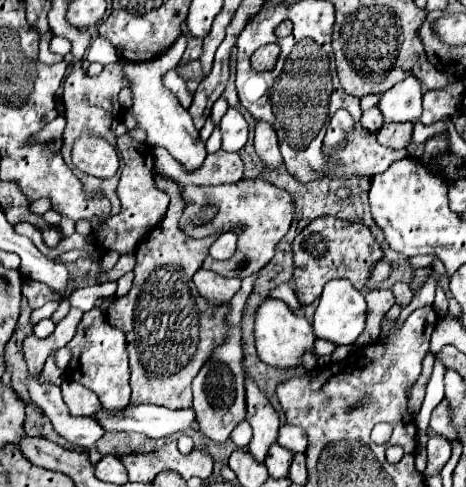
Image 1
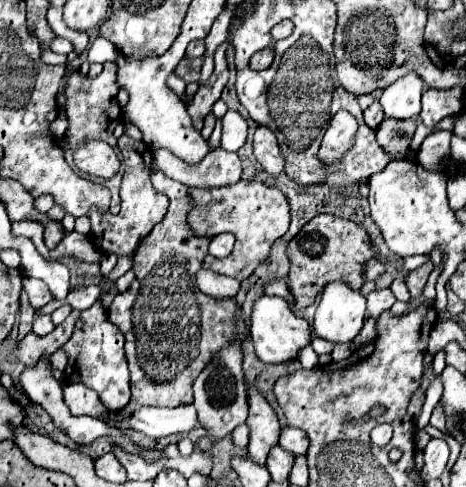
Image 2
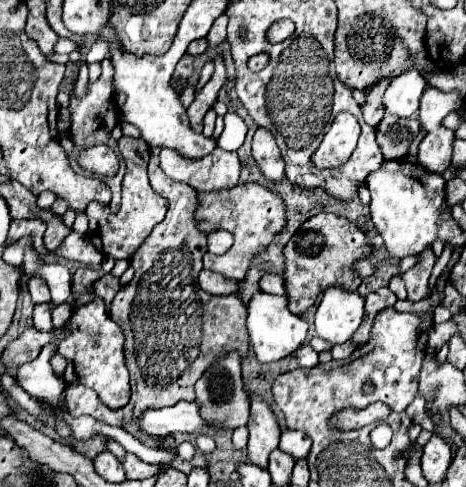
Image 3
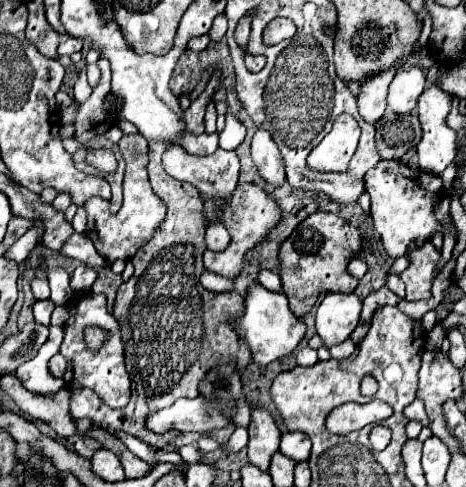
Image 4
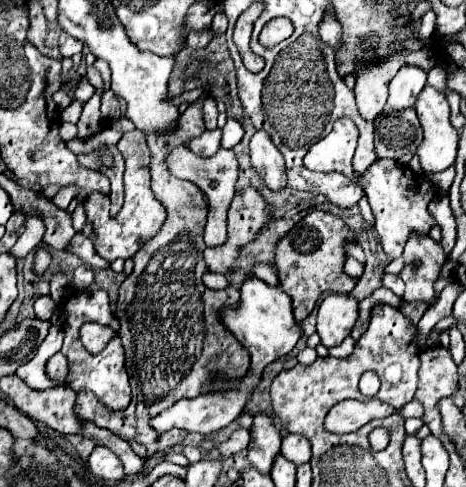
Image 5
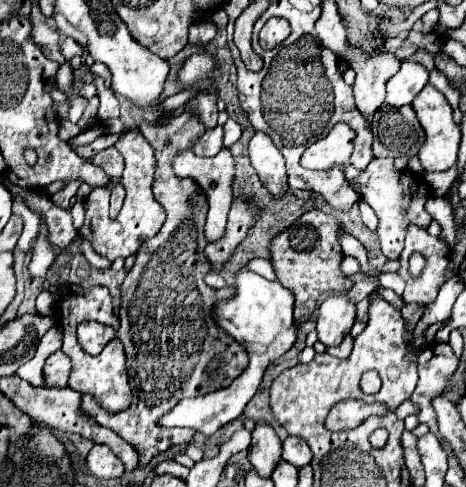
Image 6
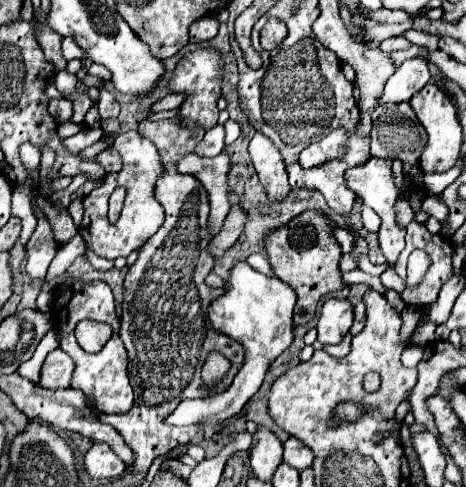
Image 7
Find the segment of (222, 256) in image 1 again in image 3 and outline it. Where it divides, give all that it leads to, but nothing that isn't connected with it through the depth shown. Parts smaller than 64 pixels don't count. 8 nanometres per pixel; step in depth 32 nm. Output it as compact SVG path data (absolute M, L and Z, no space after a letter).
M224 230L208 234L208 252L212 254L218 254L218 256L226 254L232 248L232 244L234 244L234 236Z

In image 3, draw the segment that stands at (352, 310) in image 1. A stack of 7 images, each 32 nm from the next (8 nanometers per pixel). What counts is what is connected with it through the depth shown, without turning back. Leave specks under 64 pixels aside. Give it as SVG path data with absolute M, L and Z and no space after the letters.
M330 286L316 310L316 334L330 344L352 340L364 316L364 298L340 286Z

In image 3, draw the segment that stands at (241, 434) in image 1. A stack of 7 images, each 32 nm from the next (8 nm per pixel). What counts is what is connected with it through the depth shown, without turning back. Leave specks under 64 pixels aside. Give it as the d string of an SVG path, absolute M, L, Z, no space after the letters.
M246 426L234 430L234 434L232 434L232 444L234 444L234 448L238 448L238 450L246 448L246 444L248 444L248 428L246 428Z

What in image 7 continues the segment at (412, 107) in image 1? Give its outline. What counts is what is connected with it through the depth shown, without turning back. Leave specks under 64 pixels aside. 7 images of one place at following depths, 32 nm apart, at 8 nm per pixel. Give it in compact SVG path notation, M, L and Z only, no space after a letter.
M410 58L398 66L394 76L388 78L382 102L384 104L410 102L410 98L416 92L420 92L428 80L430 80L428 64L422 58Z

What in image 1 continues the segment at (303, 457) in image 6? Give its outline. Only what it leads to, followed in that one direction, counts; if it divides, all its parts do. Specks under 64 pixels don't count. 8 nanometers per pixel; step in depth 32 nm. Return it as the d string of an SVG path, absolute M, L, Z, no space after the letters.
M282 424L278 430L278 442L280 446L288 448L290 452L304 452L308 446L308 440L304 436L304 430L300 426L292 426L292 424Z

